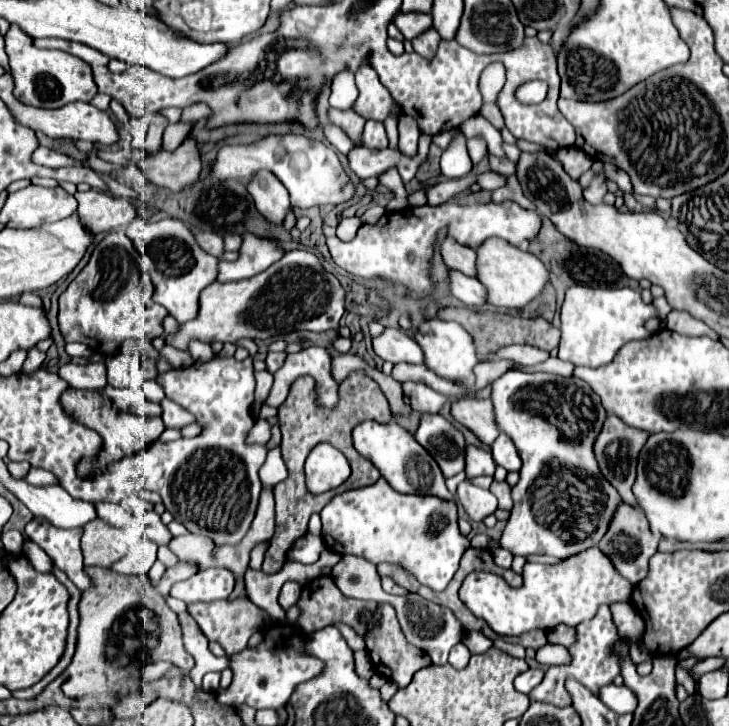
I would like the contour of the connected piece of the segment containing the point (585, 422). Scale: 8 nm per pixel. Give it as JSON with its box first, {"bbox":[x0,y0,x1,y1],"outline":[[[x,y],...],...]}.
{"bbox":[491,370,621,558],"outline":[[[511,370],[491,384],[491,400],[495,404],[495,424],[503,434],[507,434],[515,442],[519,456],[523,460],[521,478],[511,490],[513,508],[501,536],[501,546],[509,550],[513,556],[531,556],[541,552],[555,558],[569,558],[585,548],[597,546],[597,542],[607,530],[605,524],[611,520],[617,504],[621,502],[617,490],[601,478],[601,472],[593,456],[593,440],[601,432],[601,426],[607,418],[607,412],[601,406],[599,396],[591,390],[587,382],[575,376],[563,378],[543,372],[527,374],[521,370]]]}

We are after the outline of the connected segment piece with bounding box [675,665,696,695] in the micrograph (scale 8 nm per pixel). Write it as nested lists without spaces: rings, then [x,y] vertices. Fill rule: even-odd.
[[[678,665],[676,666],[676,669],[675,669],[675,675],[676,675],[676,681],[679,684],[681,684],[690,695],[695,693],[696,683],[690,677],[687,669],[684,669]]]

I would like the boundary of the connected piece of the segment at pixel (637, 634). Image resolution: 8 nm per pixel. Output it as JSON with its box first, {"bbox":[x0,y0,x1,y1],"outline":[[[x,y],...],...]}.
{"bbox":[609,602,643,642],"outline":[[[615,602],[609,606],[611,614],[615,618],[615,626],[619,630],[619,638],[625,642],[639,642],[643,636],[643,618],[629,602]]]}

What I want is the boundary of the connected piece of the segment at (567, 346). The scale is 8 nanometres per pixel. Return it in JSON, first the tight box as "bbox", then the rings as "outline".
{"bbox":[557,284,655,368],"outline":[[[575,284],[567,290],[561,306],[561,340],[557,356],[575,366],[597,368],[609,364],[623,344],[649,336],[643,324],[653,316],[655,308],[641,302],[639,292],[631,288],[591,288]]]}

